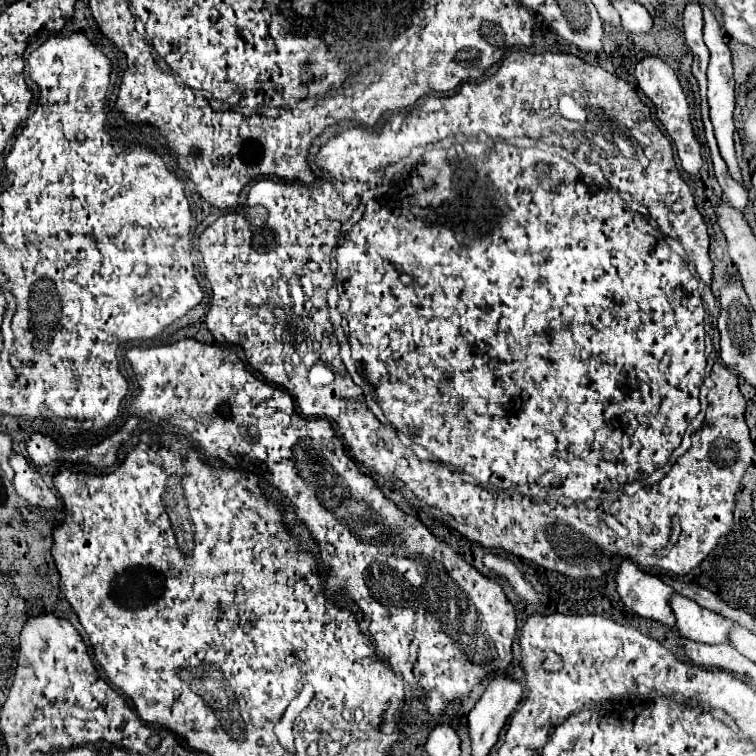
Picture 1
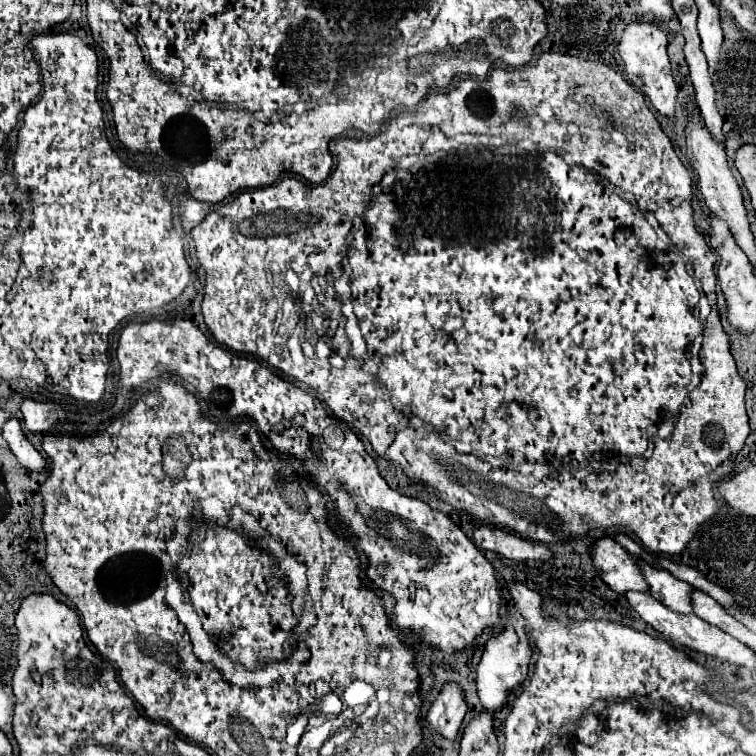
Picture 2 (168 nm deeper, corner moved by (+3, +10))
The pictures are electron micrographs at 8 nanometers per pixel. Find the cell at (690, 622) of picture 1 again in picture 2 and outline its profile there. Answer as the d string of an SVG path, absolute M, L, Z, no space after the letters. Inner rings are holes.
M638 560L638 566L646 578L646 584L650 586L650 594L654 598L658 598L664 606L668 606L670 610L676 610L678 614L690 614L692 606L690 606L690 592L692 586L674 578L672 574L668 574L668 570L658 570L650 564L646 564L644 560Z

